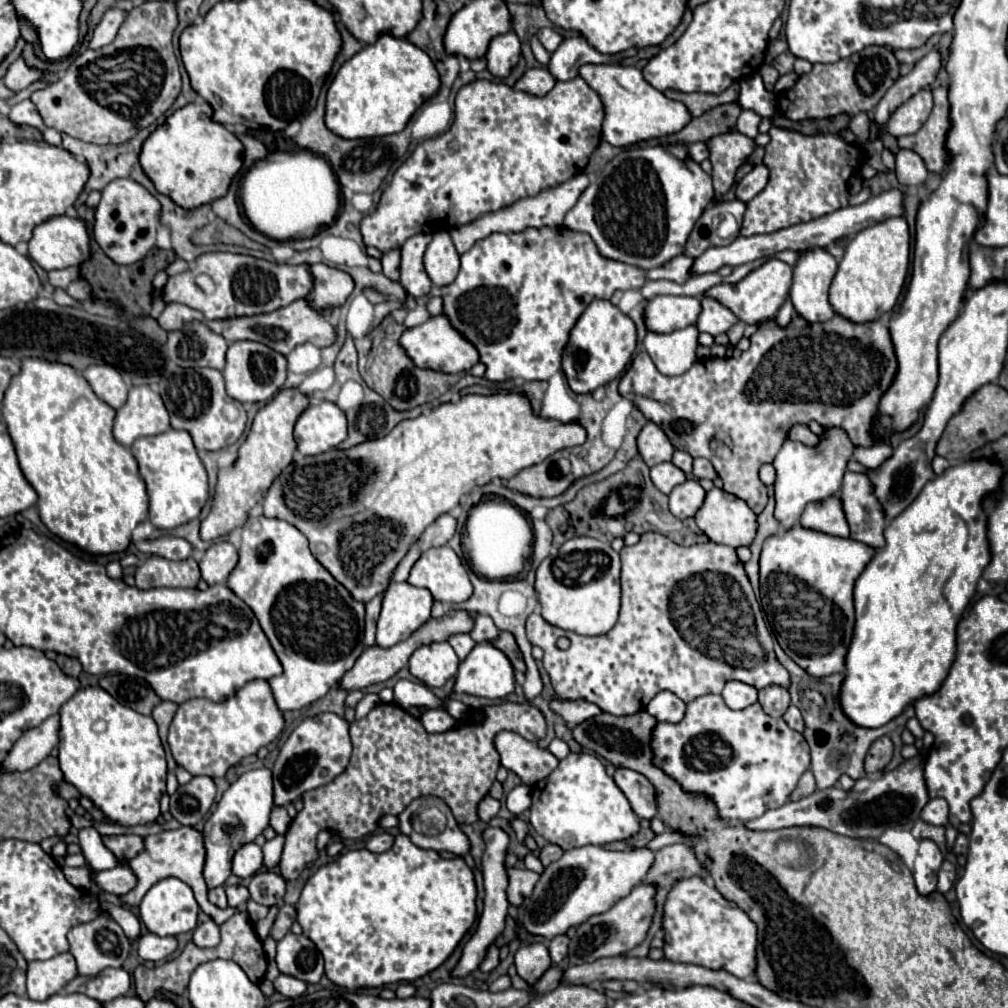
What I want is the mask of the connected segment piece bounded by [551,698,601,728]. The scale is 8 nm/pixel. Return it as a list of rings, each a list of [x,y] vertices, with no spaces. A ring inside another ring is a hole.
[[[553,700],[551,702],[551,708],[565,720],[567,726],[577,726],[581,724],[583,720],[587,718],[593,718],[601,712],[599,706],[591,704],[591,702],[585,702],[585,700]]]

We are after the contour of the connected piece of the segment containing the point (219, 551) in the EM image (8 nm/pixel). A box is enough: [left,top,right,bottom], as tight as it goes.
[199,542,237,584]

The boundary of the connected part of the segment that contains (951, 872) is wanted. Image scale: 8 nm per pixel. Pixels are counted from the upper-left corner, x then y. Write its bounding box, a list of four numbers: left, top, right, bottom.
[937,862,955,894]

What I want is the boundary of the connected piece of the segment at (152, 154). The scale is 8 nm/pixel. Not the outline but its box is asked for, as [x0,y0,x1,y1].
[139,104,243,208]

